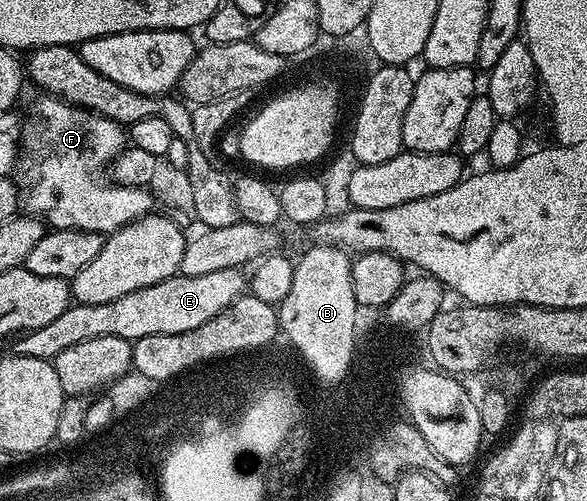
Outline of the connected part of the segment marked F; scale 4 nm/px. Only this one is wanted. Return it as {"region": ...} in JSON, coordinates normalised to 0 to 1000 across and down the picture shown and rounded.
{"region":[[[73,188],[66,196],[60,208],[66,263],[53,271],[53,311],[60,321],[29,343],[31,405],[37,421],[72,435],[89,457],[136,455],[177,467],[259,429],[257,413],[266,413],[267,401],[249,373],[216,373],[174,351],[193,315],[213,295],[206,250],[172,226],[128,214],[90,190]]]}

